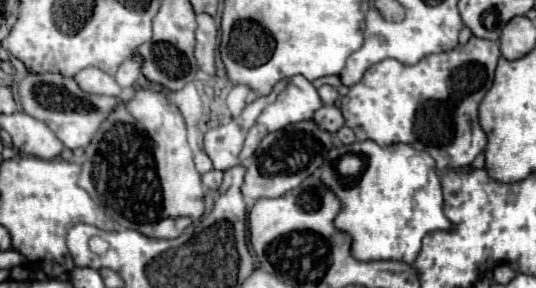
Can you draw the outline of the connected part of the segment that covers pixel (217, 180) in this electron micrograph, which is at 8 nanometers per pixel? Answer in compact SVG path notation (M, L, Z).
M208 171L202 175L202 183L208 187L208 189L216 189L220 183L222 183L222 171Z

